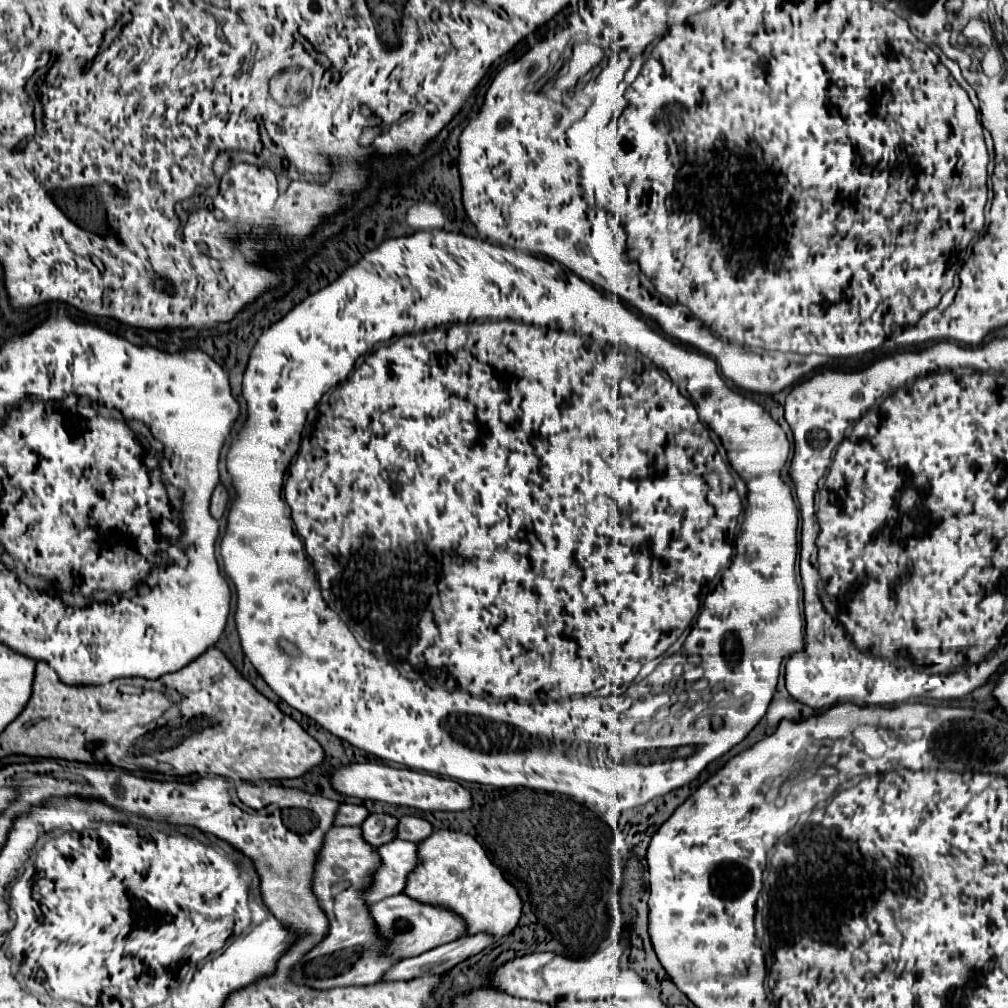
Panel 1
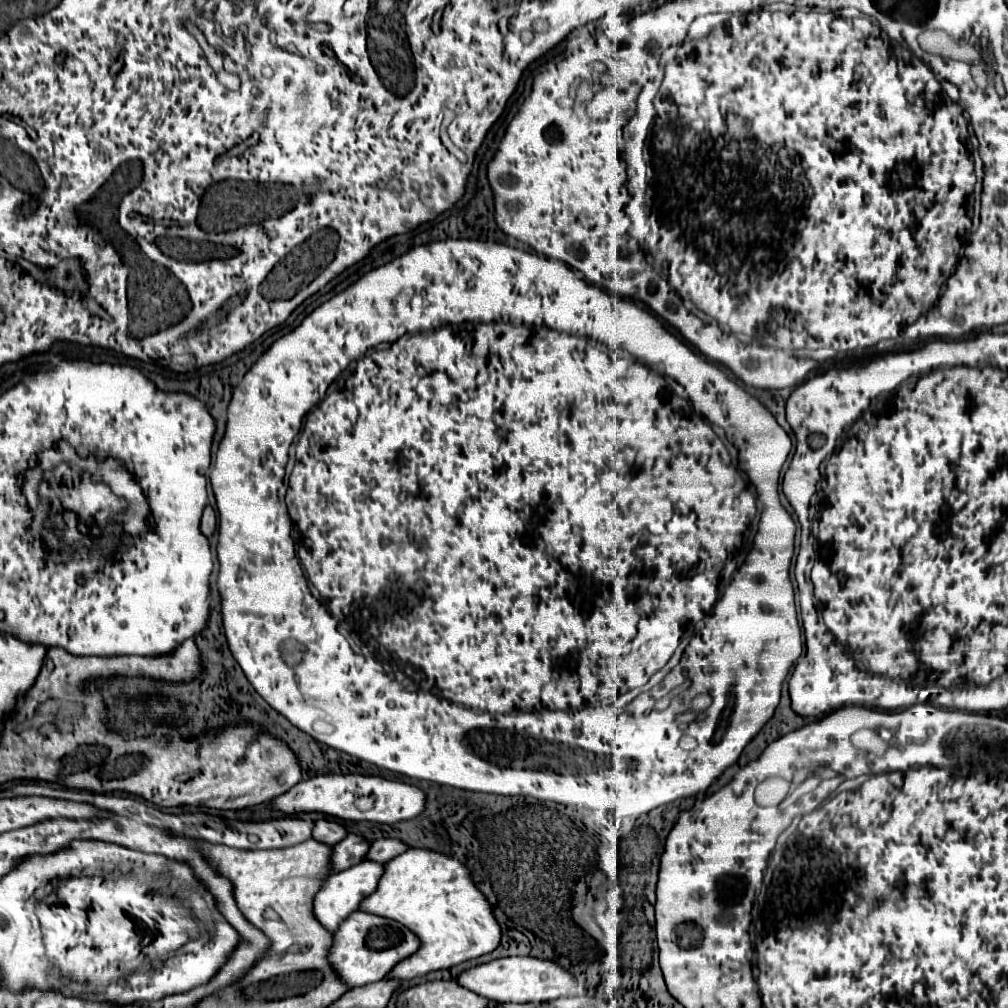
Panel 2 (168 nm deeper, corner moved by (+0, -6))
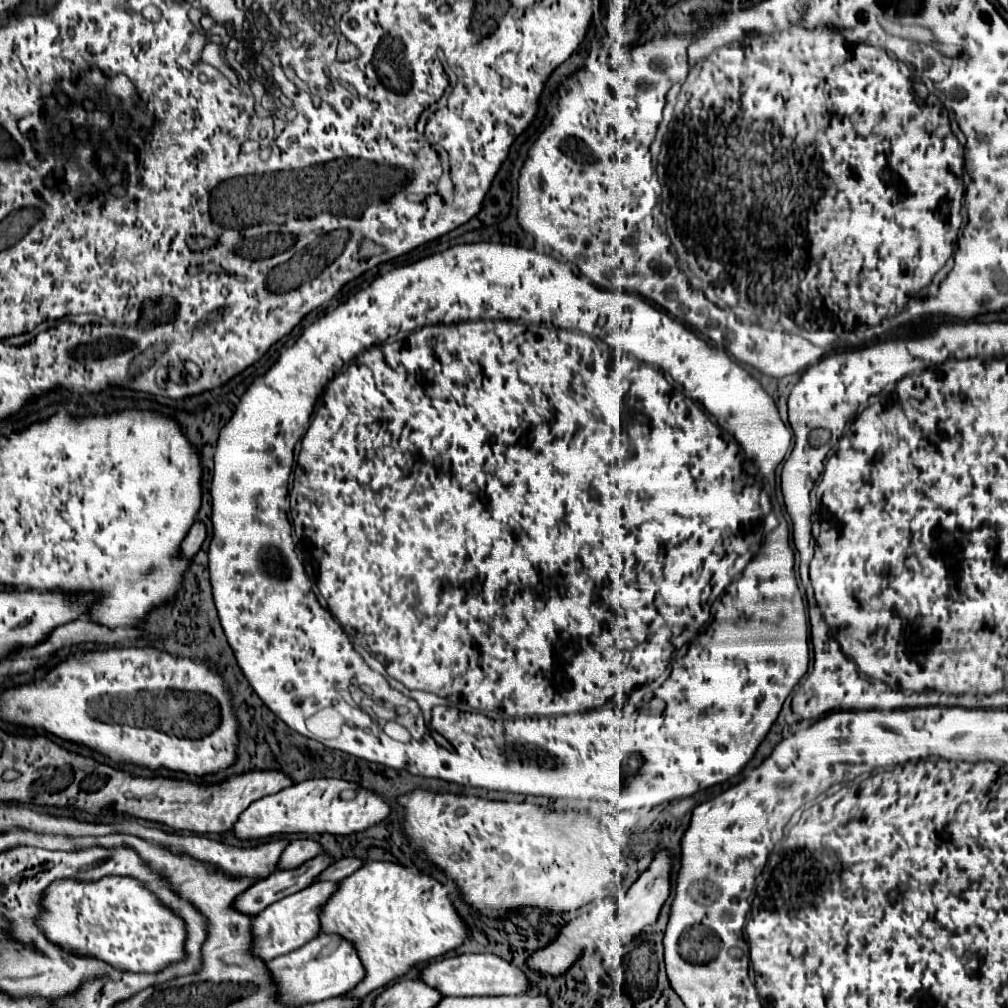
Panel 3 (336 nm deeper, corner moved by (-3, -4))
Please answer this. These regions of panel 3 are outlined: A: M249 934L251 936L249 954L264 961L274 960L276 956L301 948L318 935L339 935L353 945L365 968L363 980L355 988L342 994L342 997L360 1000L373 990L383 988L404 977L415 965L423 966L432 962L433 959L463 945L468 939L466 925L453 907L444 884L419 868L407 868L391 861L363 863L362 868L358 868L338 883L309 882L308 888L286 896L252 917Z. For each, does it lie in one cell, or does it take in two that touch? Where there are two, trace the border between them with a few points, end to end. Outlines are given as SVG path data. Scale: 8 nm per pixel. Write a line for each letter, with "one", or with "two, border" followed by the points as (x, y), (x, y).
A: two, border (336, 883), (319, 909), (319, 934)

